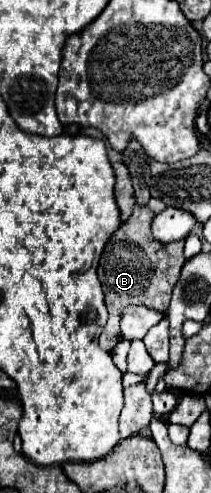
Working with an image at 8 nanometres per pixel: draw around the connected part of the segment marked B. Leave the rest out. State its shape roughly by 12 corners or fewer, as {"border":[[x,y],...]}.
{"border":[[134,207],[104,247],[100,347],[120,341],[128,305],[166,313],[184,241],[158,243]]}

